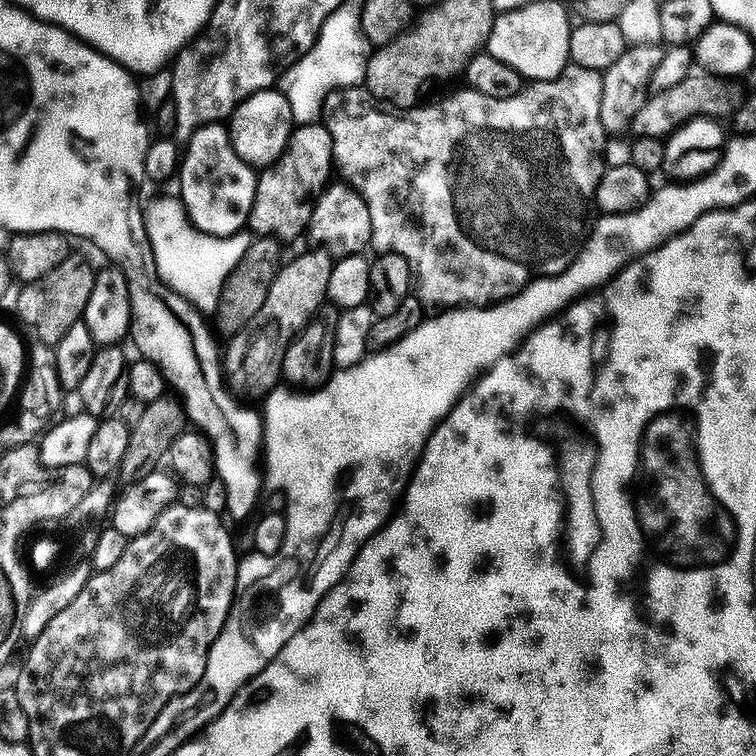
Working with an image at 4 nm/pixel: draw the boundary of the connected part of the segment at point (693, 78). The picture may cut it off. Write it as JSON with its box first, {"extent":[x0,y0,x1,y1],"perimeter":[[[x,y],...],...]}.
{"extent":[634,70,742,138],"perimeter":[[[703,70],[693,71],[686,78],[682,78],[678,86],[670,86],[670,90],[651,93],[649,100],[634,121],[635,135],[667,138],[676,129],[700,117],[708,117],[709,120],[717,122],[723,121],[723,116],[731,117],[739,110],[742,103],[740,88],[736,84],[739,83],[732,78],[712,76]]]}

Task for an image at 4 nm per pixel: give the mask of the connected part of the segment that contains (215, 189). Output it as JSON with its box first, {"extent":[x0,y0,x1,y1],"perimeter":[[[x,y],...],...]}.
{"extent":[178,122,257,236],"perimeter":[[[204,122],[189,138],[188,148],[186,144],[183,149],[178,169],[178,199],[196,228],[211,236],[229,236],[247,225],[254,206],[257,179],[257,169],[238,158],[227,127],[220,122]]]}

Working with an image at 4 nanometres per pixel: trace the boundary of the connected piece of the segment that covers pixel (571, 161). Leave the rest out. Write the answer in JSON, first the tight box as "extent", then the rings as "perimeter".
{"extent":[326,63,606,310],"perimeter":[[[569,63],[560,76],[553,80],[538,80],[521,89],[517,96],[510,98],[490,98],[467,86],[461,92],[440,100],[437,104],[425,103],[423,106],[389,110],[381,106],[368,93],[367,87],[357,86],[345,88],[339,97],[340,105],[326,120],[326,127],[332,135],[332,159],[335,167],[344,177],[343,183],[357,192],[366,202],[370,210],[370,226],[372,227],[371,247],[377,253],[397,252],[410,262],[414,277],[414,294],[420,303],[432,310],[450,308],[486,308],[501,300],[509,300],[514,294],[523,290],[531,280],[541,276],[553,276],[570,262],[584,248],[592,234],[592,228],[598,219],[596,207],[596,191],[604,173],[604,140],[606,133],[602,126],[602,94],[604,78],[599,71],[584,69],[582,66]]]}

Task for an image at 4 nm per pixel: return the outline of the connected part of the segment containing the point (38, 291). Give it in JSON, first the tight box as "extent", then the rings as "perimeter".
{"extent":[16,254,97,346],"perimeter":[[[69,254],[66,262],[54,266],[50,274],[42,274],[34,282],[24,284],[16,296],[16,312],[26,327],[32,328],[39,343],[55,346],[65,337],[70,326],[82,320],[90,290],[94,290],[97,269],[91,268],[82,257]]]}

